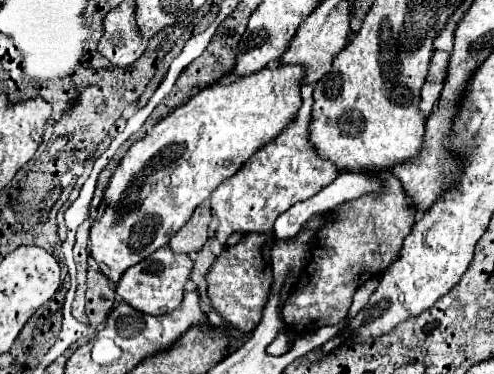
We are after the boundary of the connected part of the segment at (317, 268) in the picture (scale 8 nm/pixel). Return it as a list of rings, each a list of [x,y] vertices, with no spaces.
[[[393,166],[379,172],[365,170],[363,174],[381,180],[383,190],[379,194],[365,194],[351,202],[343,202],[335,210],[329,210],[335,220],[325,224],[313,236],[310,283],[299,286],[290,294],[281,311],[287,327],[296,329],[295,332],[299,332],[296,334],[311,334],[305,332],[339,324],[347,316],[357,288],[369,278],[383,274],[399,258],[403,240],[415,224],[415,204],[391,170]]]

